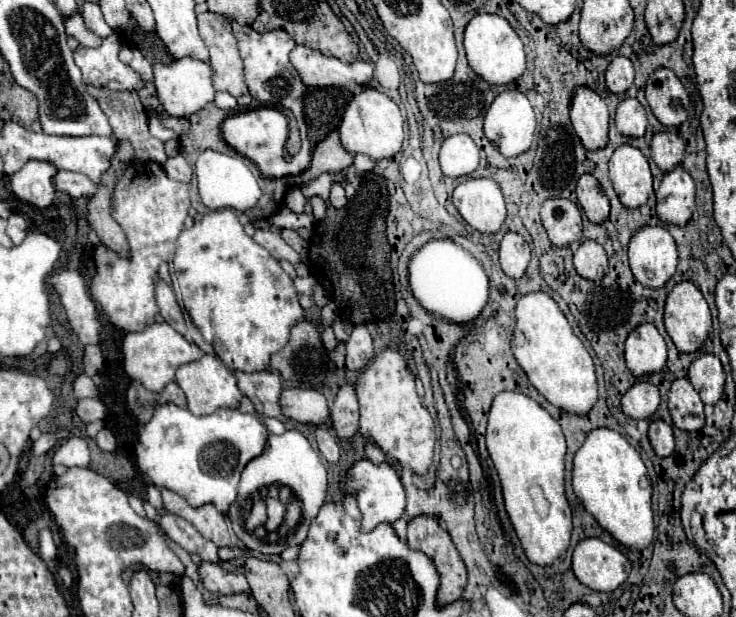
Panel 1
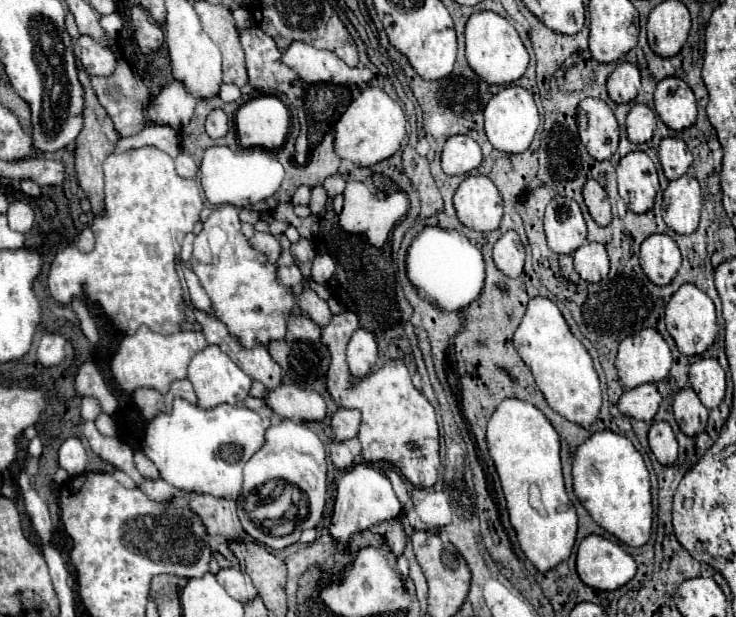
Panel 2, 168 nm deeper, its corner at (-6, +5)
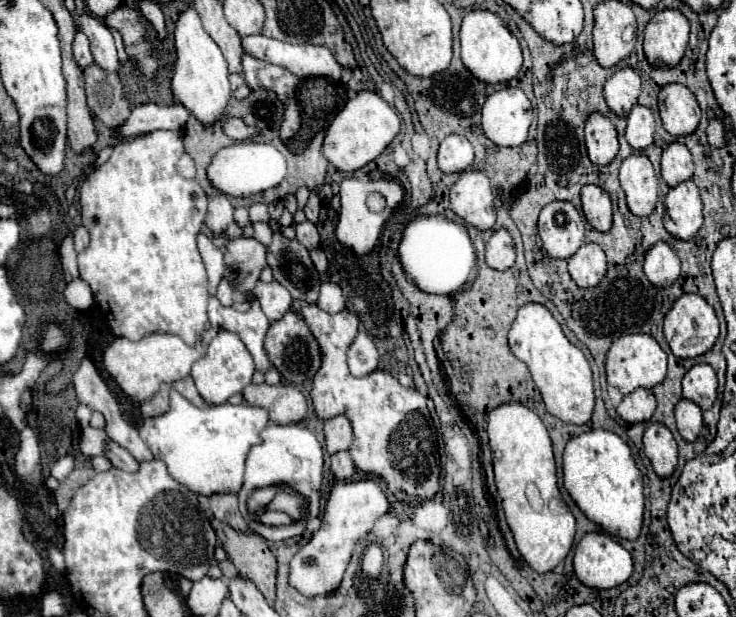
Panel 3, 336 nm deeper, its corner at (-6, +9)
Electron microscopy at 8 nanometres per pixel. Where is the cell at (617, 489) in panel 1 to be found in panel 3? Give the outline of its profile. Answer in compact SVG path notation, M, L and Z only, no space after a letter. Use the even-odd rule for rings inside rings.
M594 429L564 449L564 487L580 511L610 535L634 541L642 531L644 483L628 443L612 431Z

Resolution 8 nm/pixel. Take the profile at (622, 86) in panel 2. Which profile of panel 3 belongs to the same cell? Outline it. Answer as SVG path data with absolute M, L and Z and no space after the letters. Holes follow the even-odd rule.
M632 67L618 69L604 85L604 99L608 107L626 117L640 95L640 75Z

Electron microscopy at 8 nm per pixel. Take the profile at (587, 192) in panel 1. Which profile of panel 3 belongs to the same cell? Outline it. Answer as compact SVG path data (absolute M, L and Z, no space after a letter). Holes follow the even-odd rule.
M598 185L582 187L582 211L588 223L598 231L608 231L612 225L612 205L608 193Z

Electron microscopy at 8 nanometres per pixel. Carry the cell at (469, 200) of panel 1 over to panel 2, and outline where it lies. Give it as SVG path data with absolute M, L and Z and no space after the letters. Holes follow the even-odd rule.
M470 175L458 185L454 209L468 229L480 233L498 229L502 221L502 197L496 185L484 175Z

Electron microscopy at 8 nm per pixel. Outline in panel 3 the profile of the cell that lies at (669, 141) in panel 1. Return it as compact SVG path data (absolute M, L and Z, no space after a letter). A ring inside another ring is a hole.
M670 143L662 151L662 179L674 187L682 181L688 181L694 173L694 163L688 147L684 143Z

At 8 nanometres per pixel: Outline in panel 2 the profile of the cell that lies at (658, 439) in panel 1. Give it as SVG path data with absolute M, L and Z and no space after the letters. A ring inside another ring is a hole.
M656 421L650 427L648 443L660 465L672 465L678 459L678 443L672 433L672 427L666 421Z

